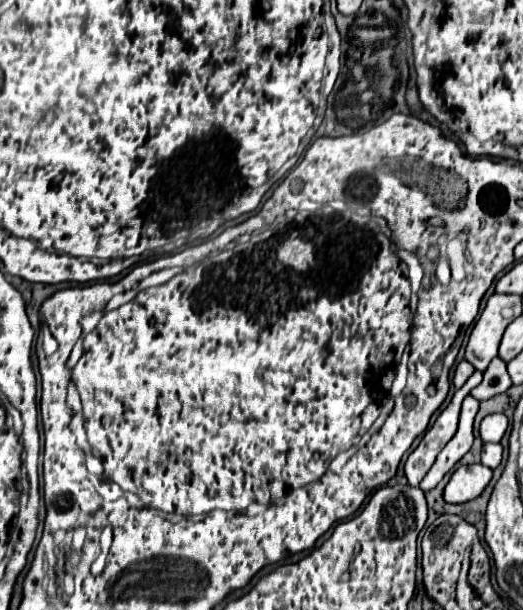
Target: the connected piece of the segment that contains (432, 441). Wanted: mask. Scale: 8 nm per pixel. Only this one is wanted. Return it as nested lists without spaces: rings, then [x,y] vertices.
[[[473,372],[473,376],[465,382],[463,388],[459,388],[449,406],[441,412],[441,416],[437,418],[437,422],[433,424],[433,428],[429,428],[425,432],[425,436],[421,438],[419,446],[409,454],[407,462],[405,462],[405,474],[411,486],[419,486],[419,482],[423,480],[423,476],[429,472],[429,468],[433,466],[437,454],[445,448],[445,444],[455,436],[457,432],[457,422],[459,422],[459,410],[461,410],[461,402],[463,398],[483,380],[483,372]]]

